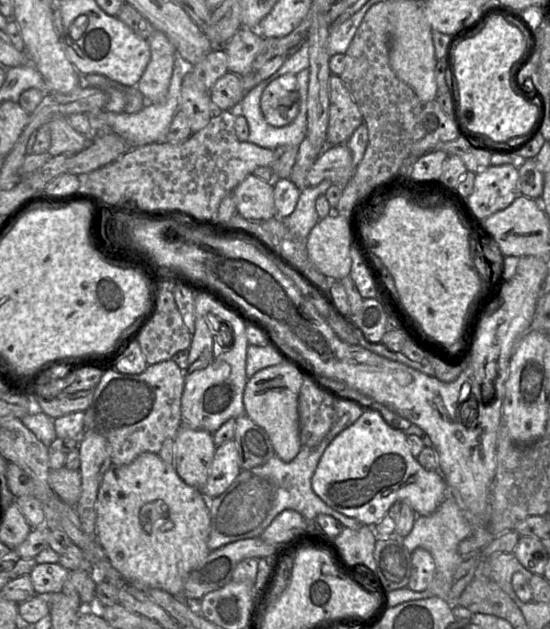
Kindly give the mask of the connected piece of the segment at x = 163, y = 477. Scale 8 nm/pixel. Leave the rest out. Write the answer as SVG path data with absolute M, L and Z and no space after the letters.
M145 452L131 463L121 466L111 466L103 476L96 498L96 534L105 554L122 578L139 589L145 591L150 588L162 589L171 595L183 597L184 582L189 573L194 570L210 553L207 541L210 533L210 511L203 499L203 494L194 487L187 485L178 475L174 465L165 463L157 453Z

